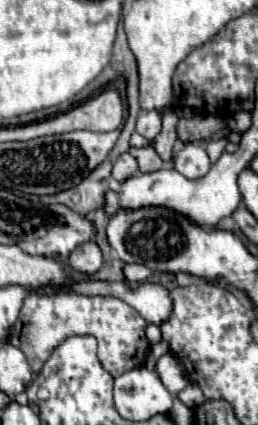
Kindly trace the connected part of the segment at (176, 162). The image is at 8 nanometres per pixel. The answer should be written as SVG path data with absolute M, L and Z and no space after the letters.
M183 143L181 149L173 151L173 167L187 179L199 179L207 175L211 163L203 145Z

